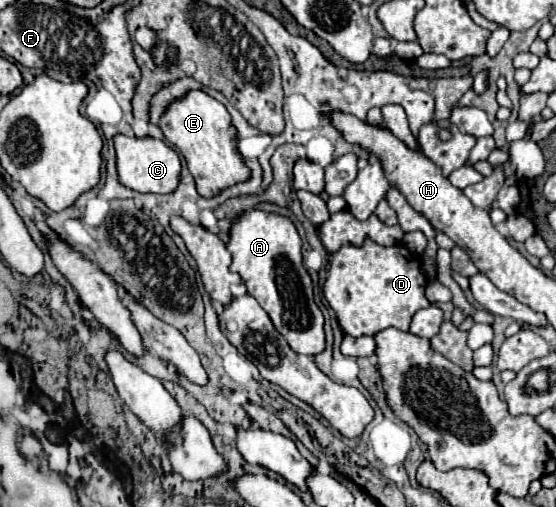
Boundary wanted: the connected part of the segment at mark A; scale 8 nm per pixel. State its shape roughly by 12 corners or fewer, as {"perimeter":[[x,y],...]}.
{"perimeter":[[287,217],[233,223],[231,271],[301,355],[325,319]]}

